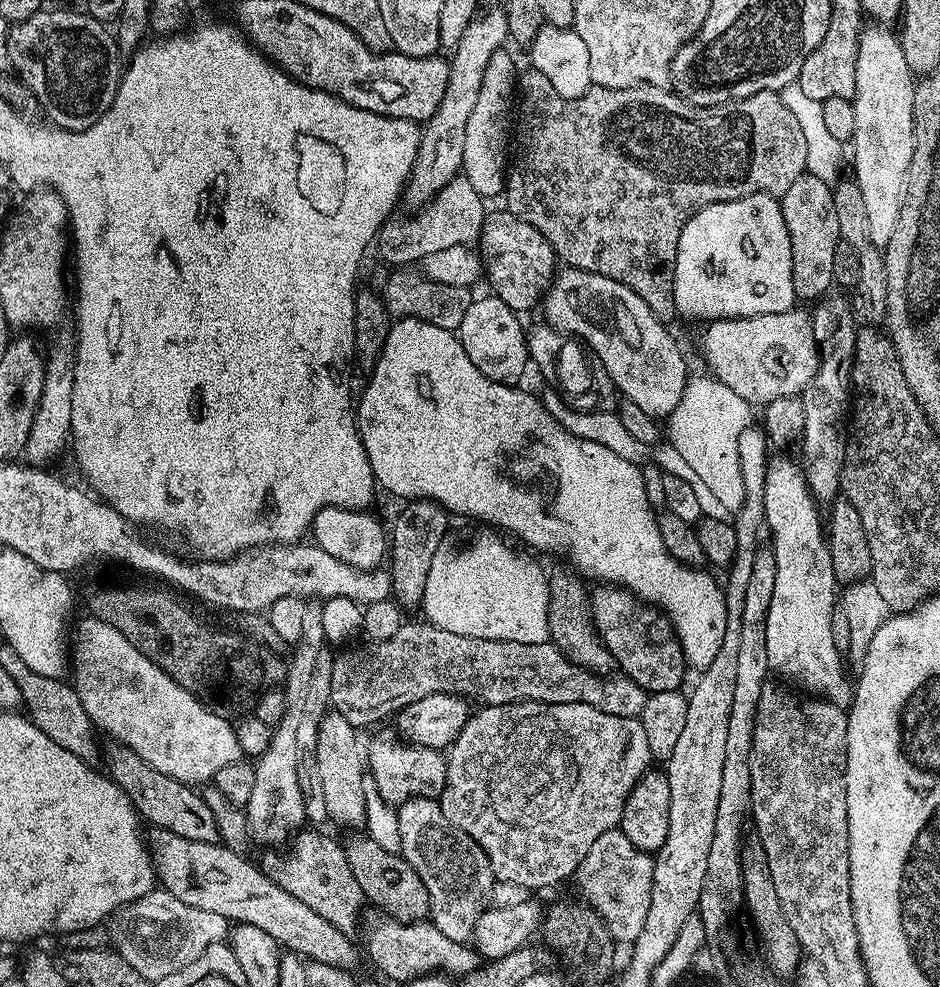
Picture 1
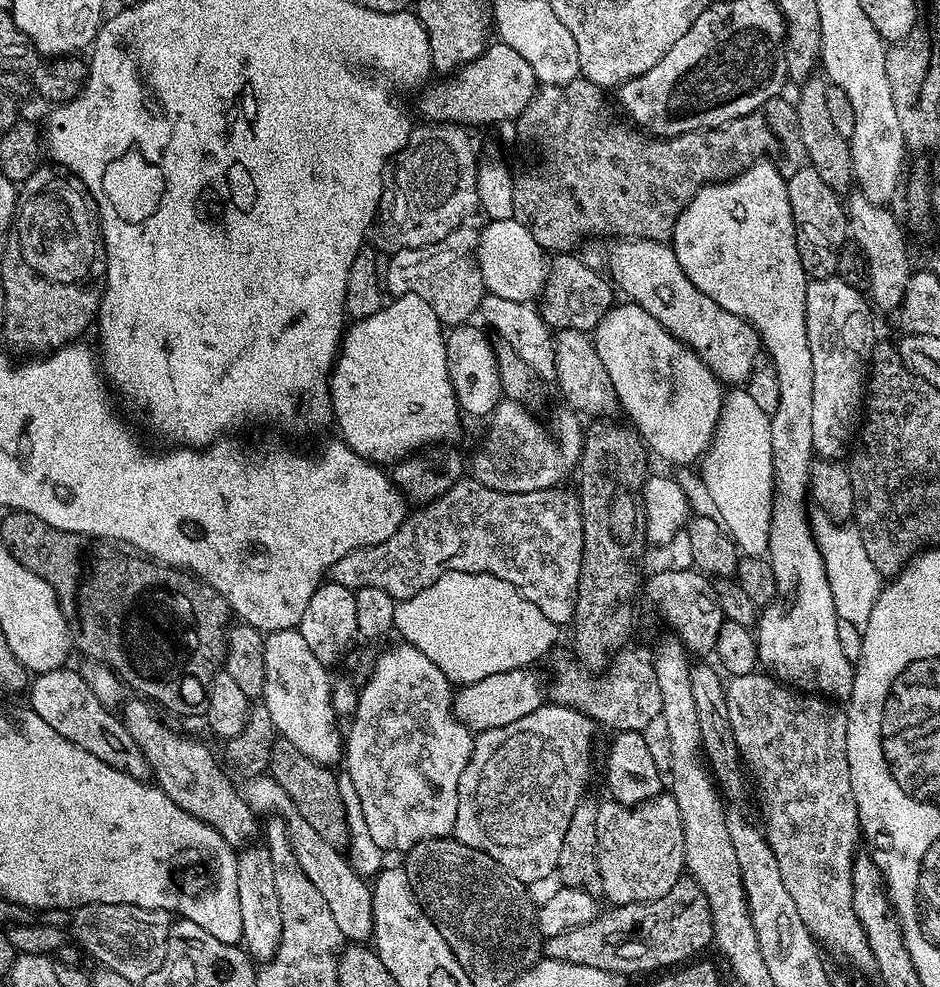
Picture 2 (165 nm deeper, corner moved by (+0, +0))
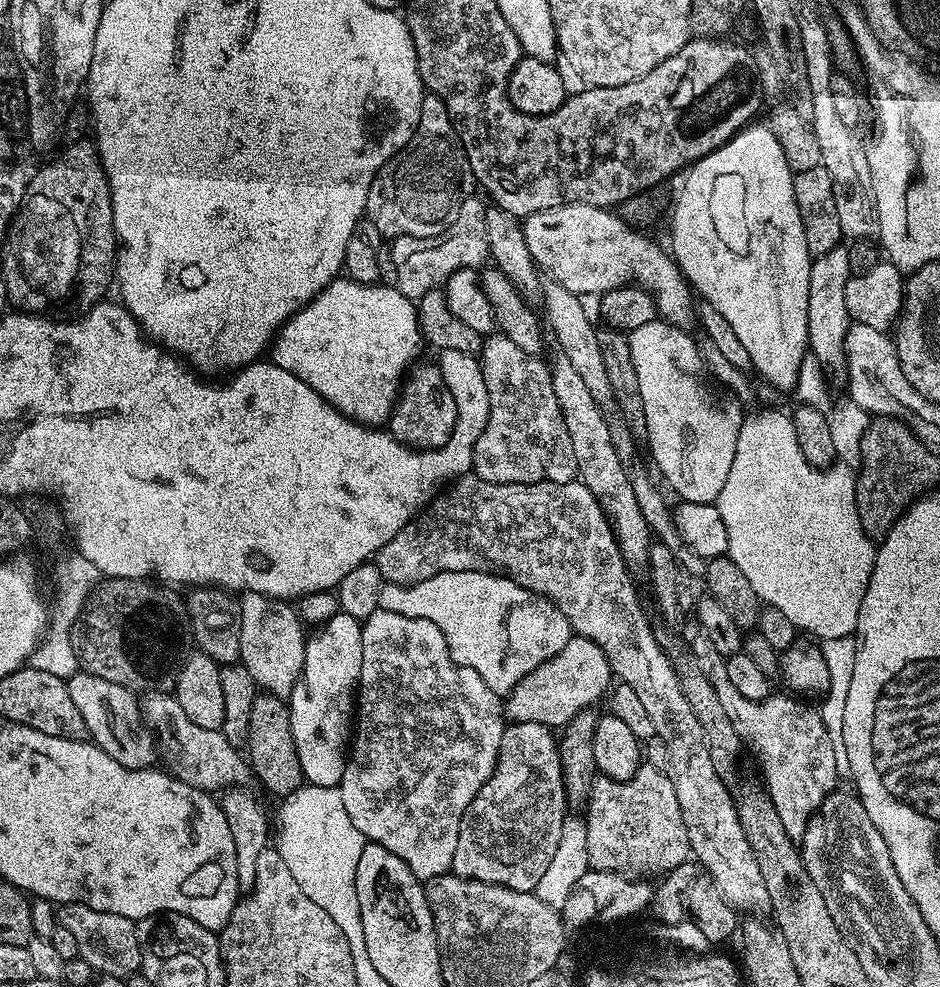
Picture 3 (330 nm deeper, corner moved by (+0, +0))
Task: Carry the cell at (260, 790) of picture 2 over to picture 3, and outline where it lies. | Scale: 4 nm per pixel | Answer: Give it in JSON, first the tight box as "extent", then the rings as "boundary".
{"extent":[140,692,253,794],"boundary":[[[167,692],[147,693],[140,700],[140,711],[143,723],[154,730],[162,760],[168,763],[167,771],[177,780],[200,788],[206,793],[216,794],[221,790],[247,785],[247,780],[253,779],[248,760],[241,755],[236,746],[226,740],[221,729],[206,729],[195,725],[183,713],[175,695]]]}

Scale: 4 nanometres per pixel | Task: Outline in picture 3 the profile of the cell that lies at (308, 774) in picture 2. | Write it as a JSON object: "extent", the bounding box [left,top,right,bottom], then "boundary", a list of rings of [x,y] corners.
{"extent":[246,692,304,798],"boundary":[[[262,692],[253,700],[246,758],[255,781],[259,781],[277,798],[288,796],[303,785],[304,779],[298,762],[298,754],[294,747],[293,734],[290,732],[288,706],[281,697]]]}

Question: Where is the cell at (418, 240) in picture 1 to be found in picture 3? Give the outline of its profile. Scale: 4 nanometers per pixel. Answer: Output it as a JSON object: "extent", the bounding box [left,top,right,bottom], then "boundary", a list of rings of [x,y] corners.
{"extent":[366,94,477,238],"boundary":[[[428,94],[425,95],[422,102],[422,114],[418,118],[418,130],[414,130],[408,145],[398,154],[391,156],[374,178],[368,195],[366,216],[380,231],[381,237],[384,238],[440,236],[456,221],[462,202],[466,202],[466,198],[473,195],[476,187],[477,182],[470,170],[470,162],[466,158],[462,142],[450,122],[446,106],[437,96]]]}

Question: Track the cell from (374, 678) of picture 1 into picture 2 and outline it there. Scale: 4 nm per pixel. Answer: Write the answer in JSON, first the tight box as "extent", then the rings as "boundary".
{"extent":[551,651,662,732],"boundary":[[[617,651],[608,667],[599,674],[593,674],[572,658],[558,661],[552,672],[551,703],[576,708],[597,725],[605,724],[616,732],[643,732],[650,722],[654,722],[654,718],[660,716],[662,693],[651,659],[644,657],[643,660],[638,653],[628,651]]]}

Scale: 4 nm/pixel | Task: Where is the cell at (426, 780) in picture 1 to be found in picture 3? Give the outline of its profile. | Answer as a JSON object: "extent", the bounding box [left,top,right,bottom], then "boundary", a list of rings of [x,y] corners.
{"extent":[339,607,506,882],"boundary":[[[382,607],[377,608],[370,618],[362,622],[362,674],[354,709],[354,735],[350,741],[348,758],[344,762],[344,773],[339,782],[342,794],[342,806],[346,806],[346,814],[350,814],[350,822],[362,833],[365,841],[386,846],[390,854],[398,854],[406,866],[421,882],[429,882],[436,876],[445,876],[452,871],[454,862],[454,846],[458,846],[458,830],[470,802],[482,790],[482,786],[490,778],[496,765],[498,750],[502,742],[502,734],[506,727],[504,706],[501,697],[474,670],[452,661],[448,652],[444,635],[438,627],[426,618],[406,617],[403,614],[391,613]]]}

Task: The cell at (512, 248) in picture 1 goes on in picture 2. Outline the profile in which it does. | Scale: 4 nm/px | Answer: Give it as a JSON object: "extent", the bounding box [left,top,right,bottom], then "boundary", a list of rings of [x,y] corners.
{"extent":[538,254,614,334],"boundary":[[[556,254],[551,257],[538,311],[553,330],[569,328],[588,334],[596,329],[598,322],[602,322],[602,318],[614,307],[614,288],[603,275],[599,276],[601,273],[597,269],[591,268],[581,257],[579,260],[572,255],[576,254]]]}

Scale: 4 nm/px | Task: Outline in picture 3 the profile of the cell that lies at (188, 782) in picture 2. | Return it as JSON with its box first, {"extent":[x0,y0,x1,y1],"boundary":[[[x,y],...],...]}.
{"extent":[66,670,158,768],"boundary":[[[79,670],[68,678],[66,683],[70,702],[78,710],[91,743],[95,744],[97,748],[101,748],[106,754],[110,754],[110,758],[114,758],[114,762],[127,768],[150,768],[157,763],[155,760],[158,760],[158,744],[153,733],[147,727],[142,726],[140,700],[133,689],[118,686],[118,682],[106,682],[104,676],[97,676],[91,670]]]}

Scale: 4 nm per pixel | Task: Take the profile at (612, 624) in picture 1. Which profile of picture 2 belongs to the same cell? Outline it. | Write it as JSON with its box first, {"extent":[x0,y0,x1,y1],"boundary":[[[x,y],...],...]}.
{"extent":[646,568,725,658],"boundary":[[[668,568],[665,572],[656,572],[647,577],[646,592],[656,603],[660,616],[673,628],[675,639],[681,641],[693,657],[708,658],[716,651],[718,634],[725,617],[716,601],[713,581],[702,572],[687,568]]]}

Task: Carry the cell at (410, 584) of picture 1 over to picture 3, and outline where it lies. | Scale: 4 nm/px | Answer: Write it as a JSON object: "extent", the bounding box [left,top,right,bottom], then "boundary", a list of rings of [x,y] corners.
{"extent":[386,363,458,452],"boundary":[[[417,363],[407,373],[396,398],[396,407],[386,421],[387,431],[399,444],[405,444],[417,452],[428,452],[450,442],[454,426],[458,422],[456,394],[448,387],[447,375],[436,364]]]}

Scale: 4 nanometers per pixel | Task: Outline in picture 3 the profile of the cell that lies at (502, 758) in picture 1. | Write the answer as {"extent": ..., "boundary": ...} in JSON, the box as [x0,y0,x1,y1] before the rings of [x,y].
{"extent":[452,722,566,893],"boundary":[[[538,722],[509,723],[502,734],[498,758],[490,778],[470,802],[458,830],[458,846],[454,846],[452,875],[462,879],[497,884],[511,891],[535,893],[546,866],[554,859],[562,838],[566,817],[564,782],[560,774],[560,750],[553,729]]]}

